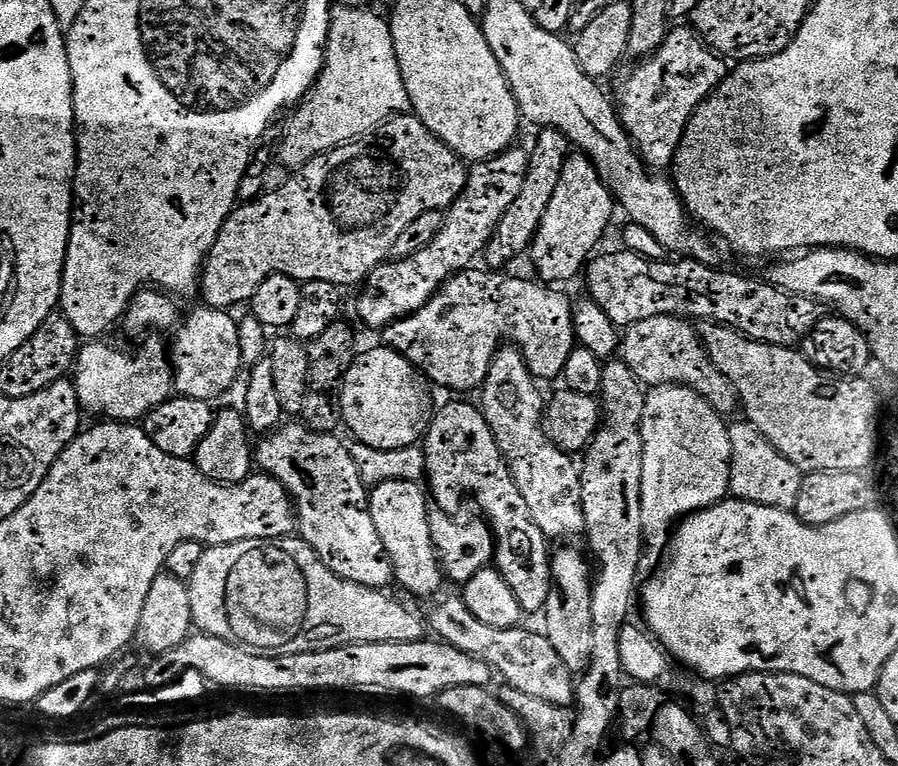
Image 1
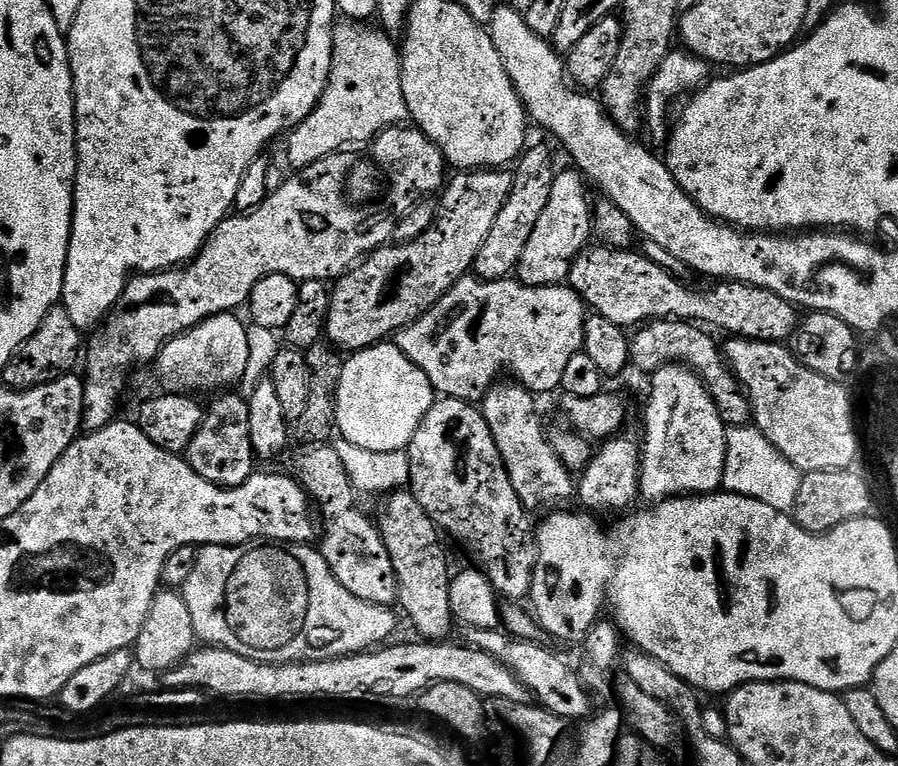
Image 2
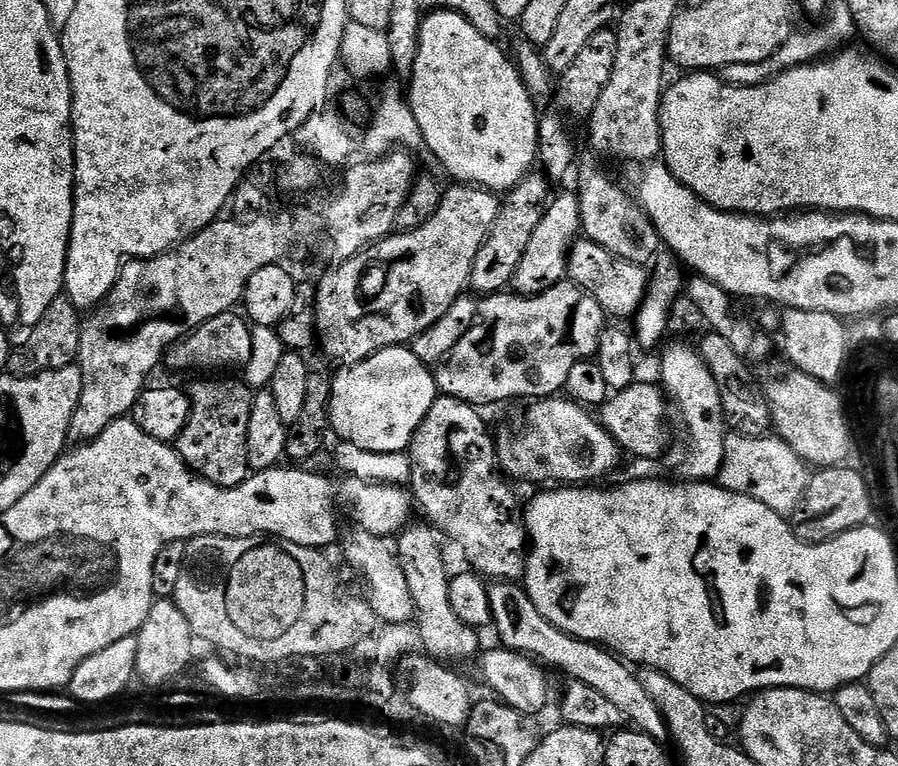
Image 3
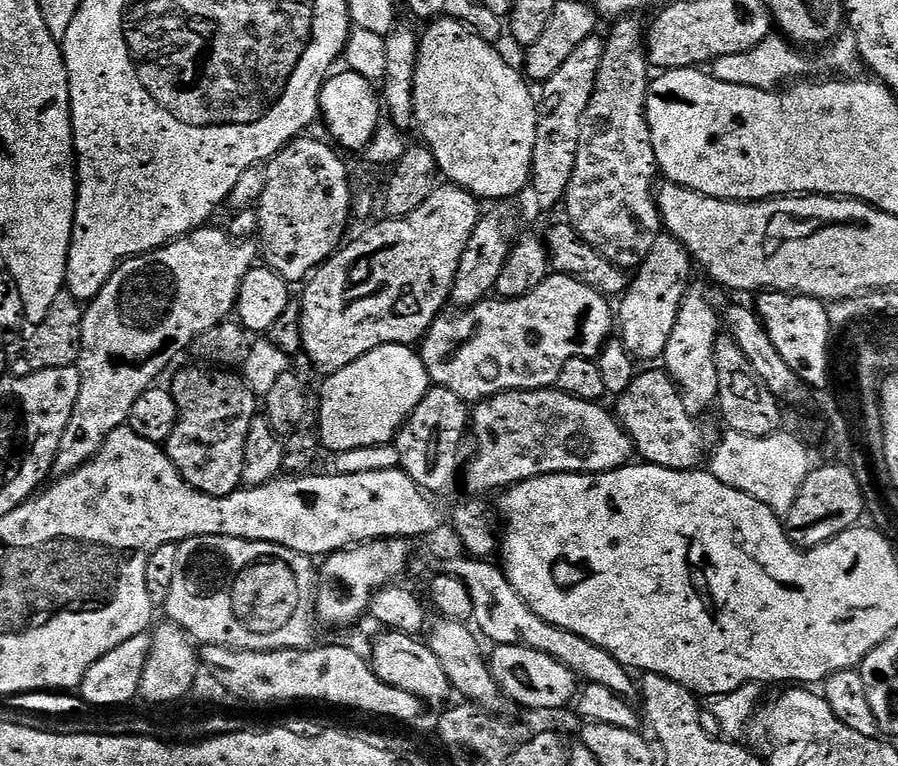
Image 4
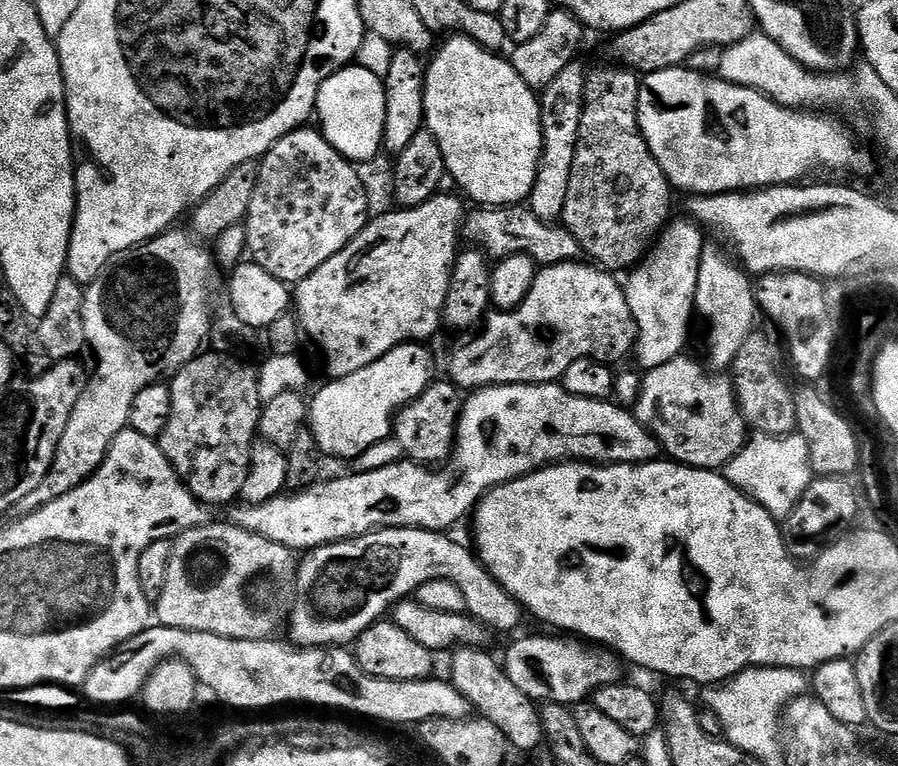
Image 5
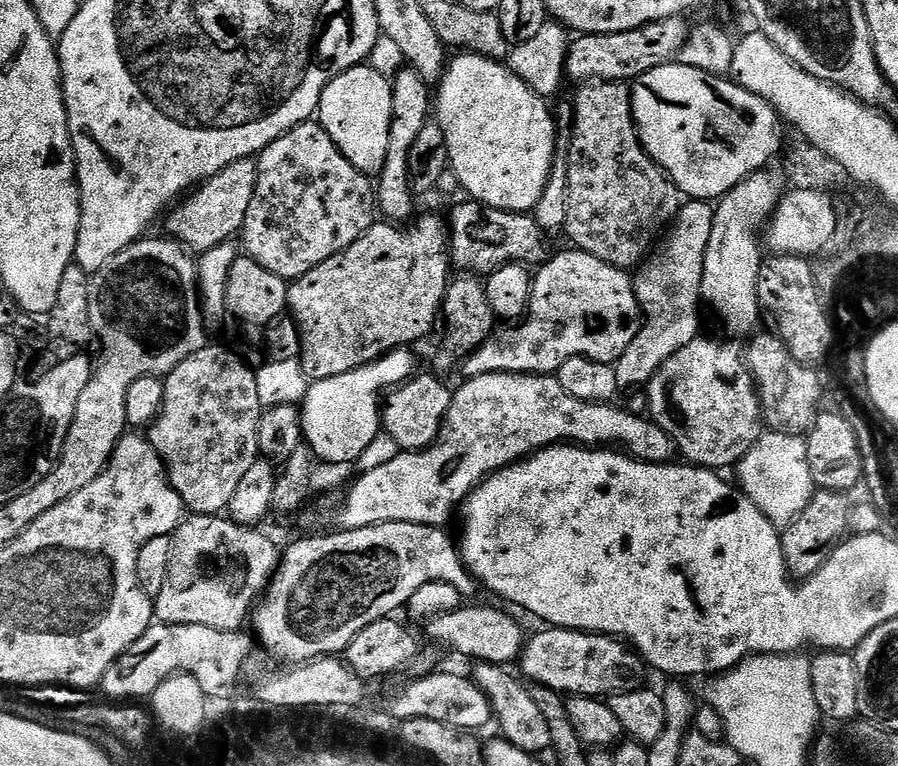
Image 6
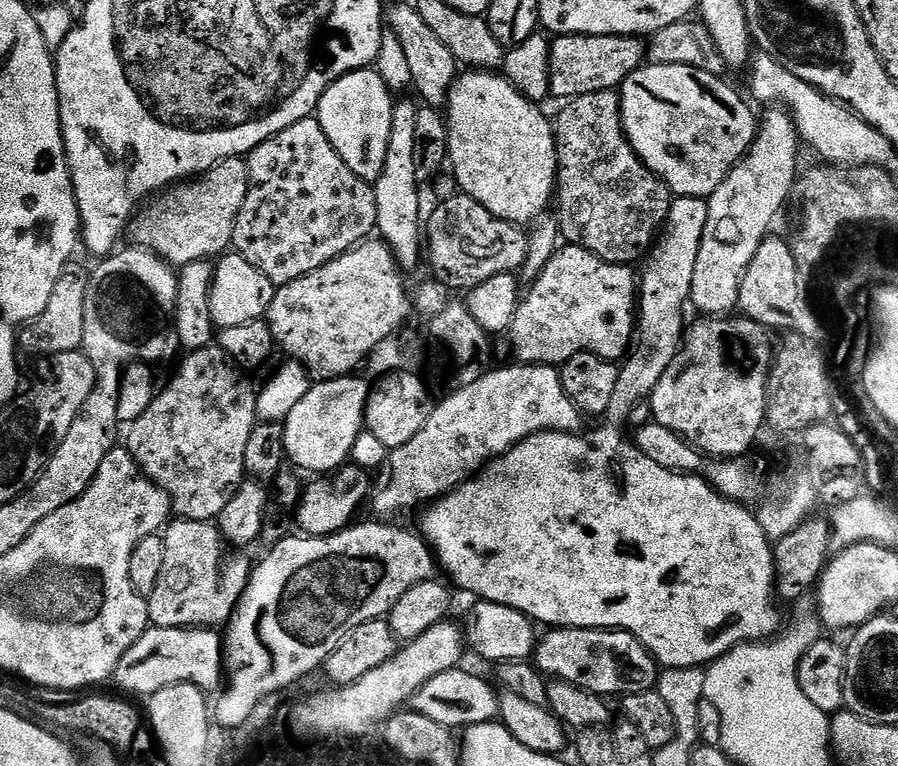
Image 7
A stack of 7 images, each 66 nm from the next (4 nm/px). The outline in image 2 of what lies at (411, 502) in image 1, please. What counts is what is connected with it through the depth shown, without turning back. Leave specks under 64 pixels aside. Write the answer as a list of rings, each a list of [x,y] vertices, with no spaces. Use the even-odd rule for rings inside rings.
[[[410,490],[393,491],[387,497],[380,512],[378,527],[386,542],[390,562],[394,562],[399,607],[408,611],[412,624],[428,642],[444,642],[449,639],[454,625],[450,606],[452,576],[448,572],[448,556],[444,553],[442,533],[436,524],[422,510],[418,498]]]

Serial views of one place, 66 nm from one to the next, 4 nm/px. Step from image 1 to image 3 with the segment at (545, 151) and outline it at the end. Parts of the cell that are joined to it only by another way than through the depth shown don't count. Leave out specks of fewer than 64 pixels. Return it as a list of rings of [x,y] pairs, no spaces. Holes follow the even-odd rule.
[[[536,170],[524,177],[515,188],[501,199],[500,209],[494,218],[494,226],[486,234],[478,256],[474,258],[470,288],[476,294],[492,294],[500,283],[511,278],[514,270],[518,270],[518,262],[522,262],[522,254],[526,254],[526,246],[530,242],[534,229],[544,217],[544,210],[549,203],[548,187],[550,181],[543,171]]]

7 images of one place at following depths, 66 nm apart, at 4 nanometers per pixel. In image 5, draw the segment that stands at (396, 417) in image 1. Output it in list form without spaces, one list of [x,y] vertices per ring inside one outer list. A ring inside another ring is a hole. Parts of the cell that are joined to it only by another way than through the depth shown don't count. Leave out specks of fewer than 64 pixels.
[[[413,342],[411,344],[401,344],[400,347],[390,350],[382,358],[378,358],[370,366],[366,366],[362,370],[358,370],[354,374],[350,374],[346,378],[341,380],[328,380],[325,383],[325,388],[317,394],[316,397],[311,397],[310,400],[310,431],[312,437],[316,440],[316,445],[320,448],[321,453],[325,457],[337,456],[340,460],[347,460],[347,462],[352,462],[356,459],[356,456],[363,454],[364,451],[369,450],[370,446],[374,446],[375,443],[382,442],[383,440],[391,437],[394,432],[394,417],[405,404],[408,404],[411,400],[417,400],[422,393],[428,389],[428,385],[433,383],[434,375],[432,376],[432,360],[428,357],[428,352],[423,343]]]

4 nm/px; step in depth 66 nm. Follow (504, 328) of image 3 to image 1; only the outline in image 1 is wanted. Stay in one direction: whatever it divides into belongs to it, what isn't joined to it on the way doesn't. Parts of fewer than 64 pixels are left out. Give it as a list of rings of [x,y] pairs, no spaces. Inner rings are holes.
[[[473,266],[450,276],[425,308],[393,321],[383,329],[383,343],[405,356],[416,371],[427,377],[433,385],[436,383],[440,388],[453,388],[456,392],[475,393],[483,388],[490,362],[505,342],[520,349],[528,363],[528,369],[537,381],[545,382],[544,380],[552,380],[555,376],[557,379],[563,373],[566,358],[570,358],[573,348],[577,347],[572,317],[573,301],[564,292],[545,286],[535,279],[523,280],[510,277],[500,270],[479,272],[478,269],[479,267]]]

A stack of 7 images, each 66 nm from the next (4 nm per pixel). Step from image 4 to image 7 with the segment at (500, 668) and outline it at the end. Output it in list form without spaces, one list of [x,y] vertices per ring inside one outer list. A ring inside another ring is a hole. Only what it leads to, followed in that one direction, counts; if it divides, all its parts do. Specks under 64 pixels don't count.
[[[557,628],[549,631],[549,636],[539,641],[534,653],[534,664],[545,677],[573,684],[595,696],[605,698],[623,698],[653,691],[658,684],[658,665],[652,653],[644,647],[644,643],[628,632],[617,632],[602,628]]]

